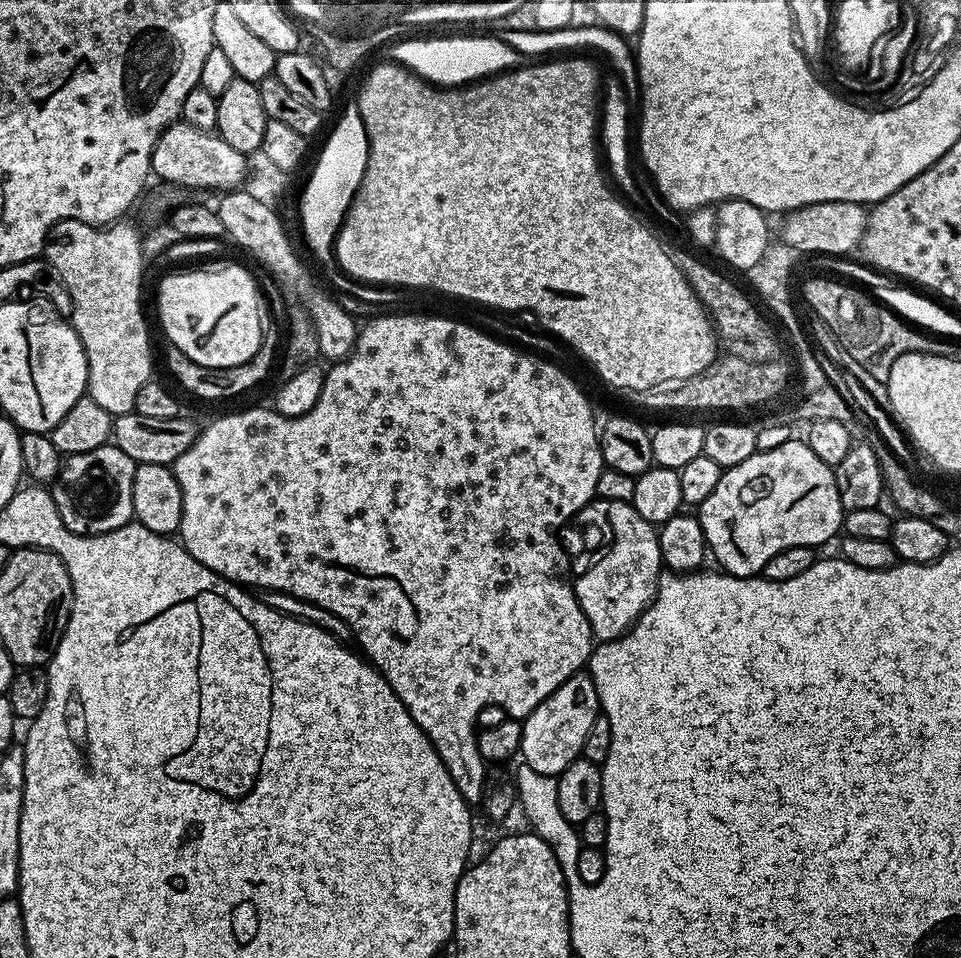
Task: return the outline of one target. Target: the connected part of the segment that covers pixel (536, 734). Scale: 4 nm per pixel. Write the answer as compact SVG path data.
M571 676L558 686L558 690L554 690L554 694L550 694L550 698L543 700L530 715L524 717L519 751L523 763L538 770L538 774L559 776L572 760L583 753L586 734L590 734L590 726L594 726L594 718L599 715L600 699L591 676Z

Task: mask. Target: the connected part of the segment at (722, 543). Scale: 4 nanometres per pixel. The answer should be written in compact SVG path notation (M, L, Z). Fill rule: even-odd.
M799 439L787 440L774 450L756 451L746 462L738 466L723 469L714 494L698 506L700 525L704 531L704 542L707 551L717 560L719 567L730 576L755 577L763 573L766 562L790 546L816 548L824 544L842 528L842 509L840 495L836 489L835 471L806 442Z

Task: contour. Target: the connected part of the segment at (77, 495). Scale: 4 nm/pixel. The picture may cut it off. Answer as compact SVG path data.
M112 442L98 446L98 450L86 450L86 454L74 454L67 457L61 463L59 476L50 488L62 522L66 522L69 530L79 536L97 536L126 526L133 519L132 491L136 465L136 461L122 454L122 450L118 450Z

